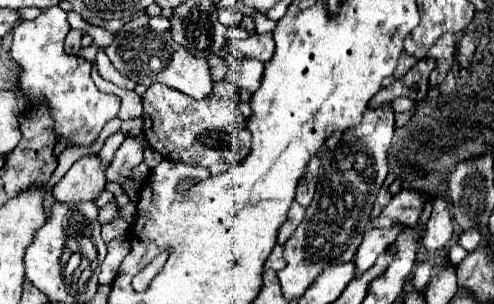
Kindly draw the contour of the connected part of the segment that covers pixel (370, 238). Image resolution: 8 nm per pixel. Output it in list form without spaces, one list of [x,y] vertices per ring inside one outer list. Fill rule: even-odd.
[[[404,224],[392,228],[374,228],[364,232],[364,240],[356,252],[356,278],[364,274],[368,268],[372,268],[376,258],[388,248],[388,244],[396,240],[400,230],[404,230]]]

